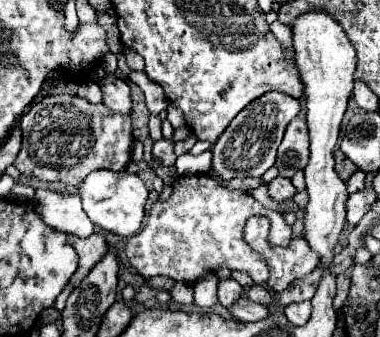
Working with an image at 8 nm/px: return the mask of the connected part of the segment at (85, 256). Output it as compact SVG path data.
M68 235L68 243L76 249L76 253L78 253L78 257L80 257L80 267L78 267L78 271L72 275L70 283L64 287L62 295L58 297L58 301L56 301L56 309L58 309L58 311L64 309L68 295L70 295L70 293L78 287L78 283L88 275L88 271L92 269L92 265L106 253L106 241L104 241L102 235L90 235L88 239L78 239L78 237L74 237L74 235Z

